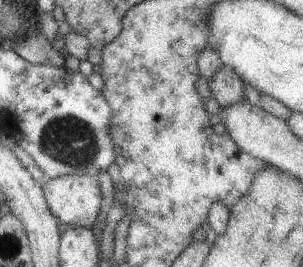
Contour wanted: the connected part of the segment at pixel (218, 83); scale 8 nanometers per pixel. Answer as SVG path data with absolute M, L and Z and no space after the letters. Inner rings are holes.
M220 66L213 78L208 78L209 89L222 108L233 106L245 98L245 82L229 66Z

